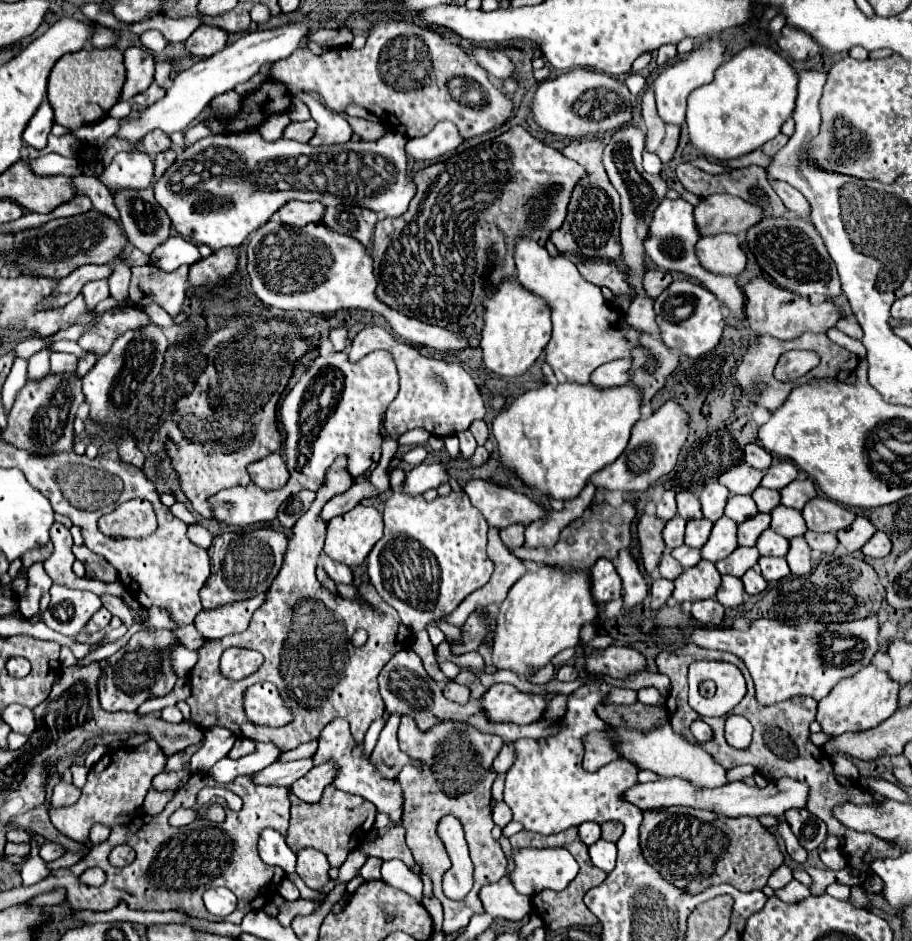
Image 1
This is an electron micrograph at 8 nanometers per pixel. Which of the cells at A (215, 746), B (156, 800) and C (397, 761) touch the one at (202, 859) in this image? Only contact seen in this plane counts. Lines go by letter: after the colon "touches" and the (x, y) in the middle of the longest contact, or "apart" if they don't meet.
A: touches (199, 772)
B: touches (161, 810)
C: apart

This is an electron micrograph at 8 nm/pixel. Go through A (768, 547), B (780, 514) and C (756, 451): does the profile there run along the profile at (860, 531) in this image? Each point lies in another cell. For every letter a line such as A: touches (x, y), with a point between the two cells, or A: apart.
A: apart
B: apart
C: apart

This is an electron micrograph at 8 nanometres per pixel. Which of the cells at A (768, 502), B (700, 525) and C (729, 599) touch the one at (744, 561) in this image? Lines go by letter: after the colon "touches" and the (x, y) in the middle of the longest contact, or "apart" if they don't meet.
A: apart
B: apart
C: touches (732, 575)

